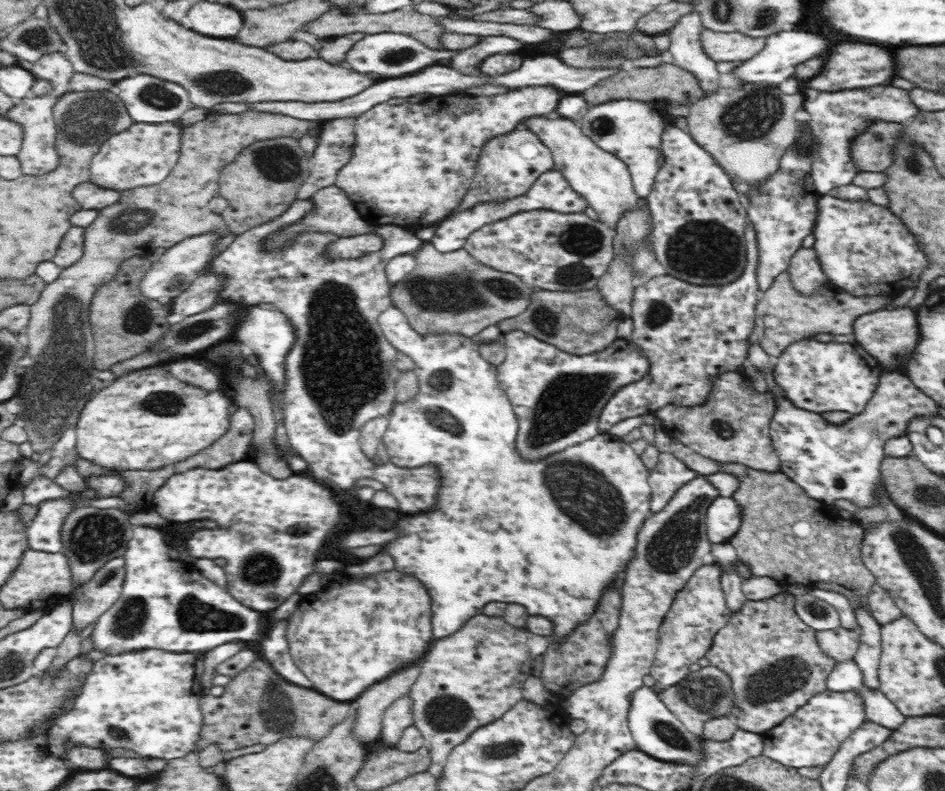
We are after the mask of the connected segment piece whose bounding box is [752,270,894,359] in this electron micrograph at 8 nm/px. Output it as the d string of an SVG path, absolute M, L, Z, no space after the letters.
M788 270L776 275L772 286L762 292L755 306L755 326L752 338L773 359L779 357L793 343L810 339L816 334L849 335L854 321L862 315L894 308L892 298L884 296L854 296L838 290L832 283L820 286L814 294L800 294L792 287Z

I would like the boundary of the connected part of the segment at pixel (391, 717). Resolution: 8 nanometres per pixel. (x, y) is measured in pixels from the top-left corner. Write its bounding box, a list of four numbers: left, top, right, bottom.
[380,695,412,747]

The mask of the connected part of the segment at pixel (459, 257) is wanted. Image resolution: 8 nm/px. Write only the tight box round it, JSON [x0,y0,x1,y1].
[390,242,537,337]

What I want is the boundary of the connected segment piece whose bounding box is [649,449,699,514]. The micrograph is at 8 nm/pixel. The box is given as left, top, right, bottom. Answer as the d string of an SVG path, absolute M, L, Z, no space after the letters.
M662 449L657 465L649 470L650 511L652 511L652 514L664 510L673 494L676 494L681 486L698 476L699 474L696 471L676 458L676 455L669 449Z

